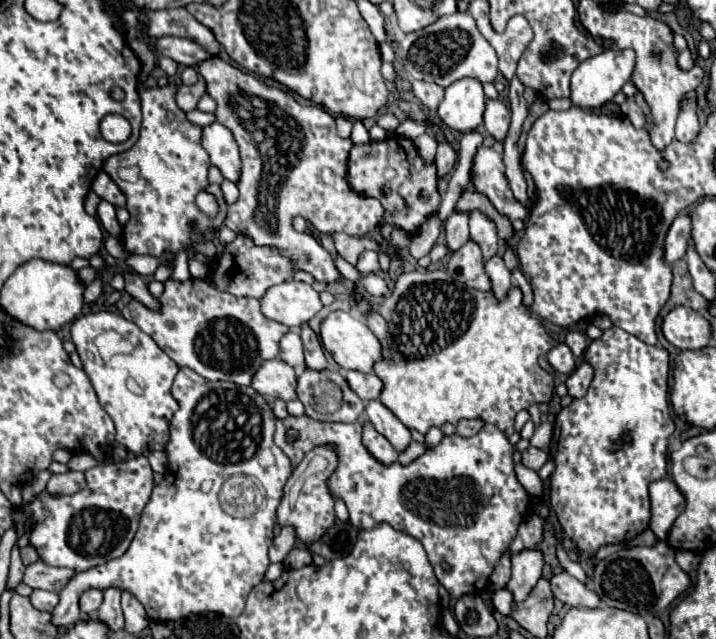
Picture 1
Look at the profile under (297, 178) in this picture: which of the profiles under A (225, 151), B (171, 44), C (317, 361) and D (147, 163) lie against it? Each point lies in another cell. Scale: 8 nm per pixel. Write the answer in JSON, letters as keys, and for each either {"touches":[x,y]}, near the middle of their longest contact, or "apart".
{"A":{"touches":[236,145]},"B":{"touches":[205,59]},"C":"apart","D":{"touches":[225,214]}}

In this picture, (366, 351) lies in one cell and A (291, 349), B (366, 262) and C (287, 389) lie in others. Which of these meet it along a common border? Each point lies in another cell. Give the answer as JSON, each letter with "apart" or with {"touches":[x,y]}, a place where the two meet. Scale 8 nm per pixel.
{"A":"apart","B":"apart","C":"apart"}

